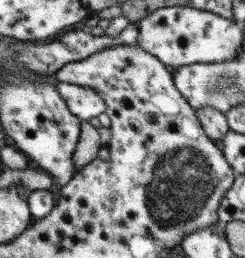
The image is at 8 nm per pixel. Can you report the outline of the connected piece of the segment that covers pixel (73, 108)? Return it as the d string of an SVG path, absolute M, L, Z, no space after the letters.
M58 81L56 89L67 103L69 112L80 117L80 120L89 121L106 110L104 99L90 87Z

